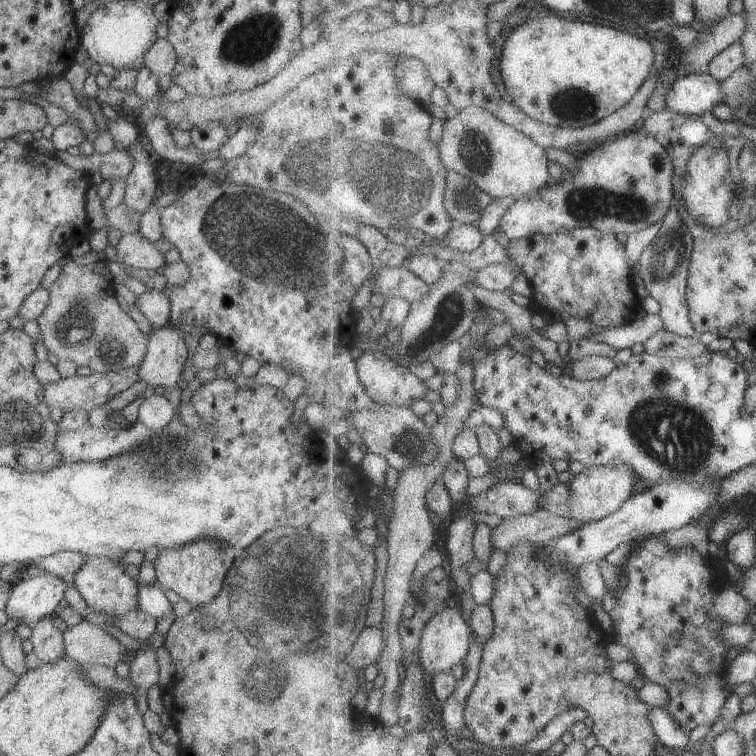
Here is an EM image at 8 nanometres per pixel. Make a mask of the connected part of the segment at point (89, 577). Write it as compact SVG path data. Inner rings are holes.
M89 557L84 566L72 577L80 596L89 610L111 615L123 615L129 610L140 609L137 601L139 584L134 581L114 560L106 557Z

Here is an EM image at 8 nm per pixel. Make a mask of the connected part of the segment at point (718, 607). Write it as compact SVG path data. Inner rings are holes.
M730 583L715 596L711 616L723 623L744 624L751 608L751 602L736 588L735 583Z

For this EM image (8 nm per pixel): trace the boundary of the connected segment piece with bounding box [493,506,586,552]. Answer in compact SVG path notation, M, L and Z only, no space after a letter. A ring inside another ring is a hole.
M546 507L536 512L508 517L500 526L494 528L494 550L509 552L514 545L522 541L534 544L547 544L580 530L586 523L581 520L554 514Z

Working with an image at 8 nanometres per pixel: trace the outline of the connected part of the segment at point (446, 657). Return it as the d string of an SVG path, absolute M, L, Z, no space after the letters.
M452 603L443 608L442 611L427 624L421 642L421 660L425 672L435 678L437 674L450 671L456 664L464 663L466 657L471 653L474 641L474 632L471 623L467 621L463 610Z

